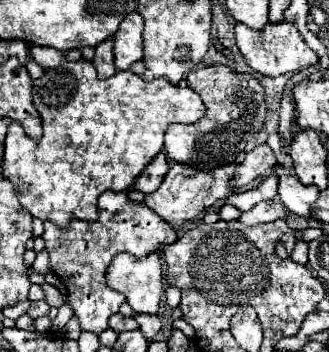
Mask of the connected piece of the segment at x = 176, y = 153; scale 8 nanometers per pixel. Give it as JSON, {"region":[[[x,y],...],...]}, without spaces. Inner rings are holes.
{"region":[[[203,67],[187,75],[187,85],[197,91],[207,107],[205,117],[193,125],[171,125],[165,133],[165,155],[169,163],[181,163],[199,171],[209,171],[227,163],[235,163],[247,141],[261,129],[265,121],[265,89],[251,75],[239,75],[229,67]]]}

